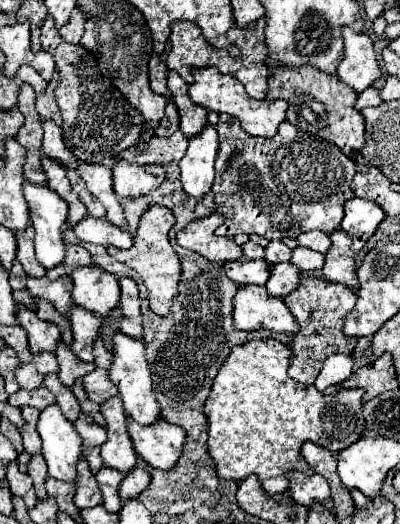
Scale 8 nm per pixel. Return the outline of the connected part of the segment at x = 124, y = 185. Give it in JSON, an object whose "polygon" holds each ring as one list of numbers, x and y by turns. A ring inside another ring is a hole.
{"polygon":[[115,158,113,164,113,190,117,196,141,196,155,190,163,178,165,168,161,164,129,164,123,158]]}

